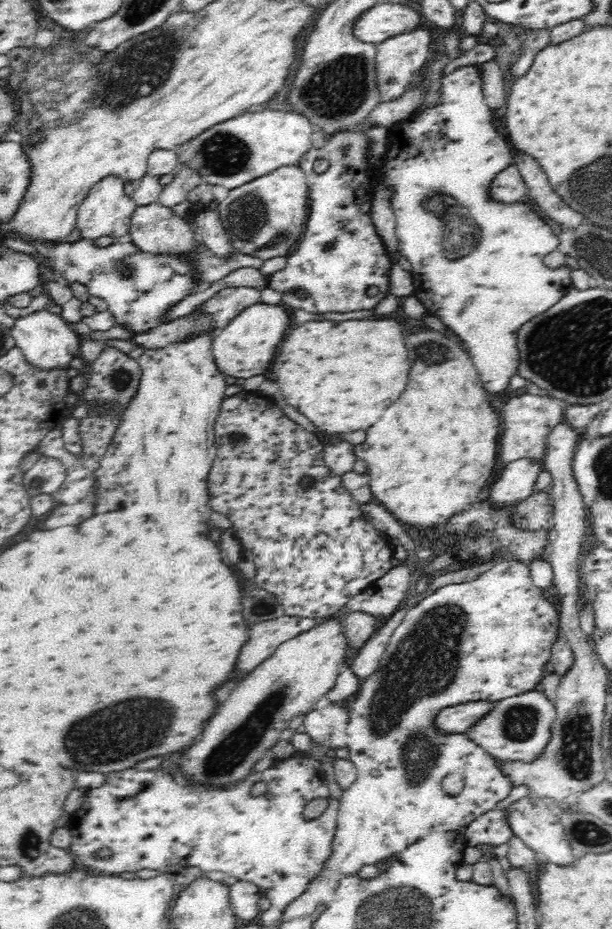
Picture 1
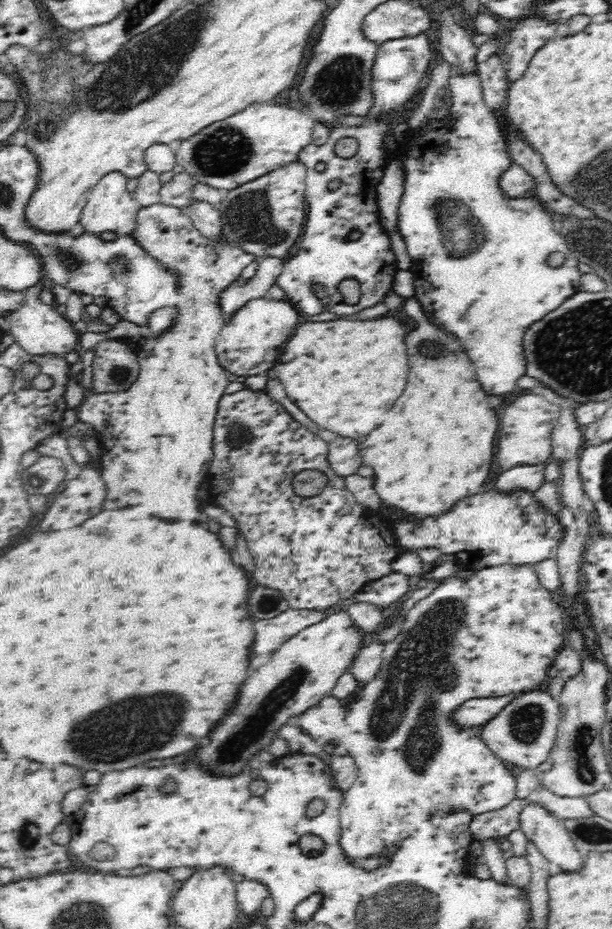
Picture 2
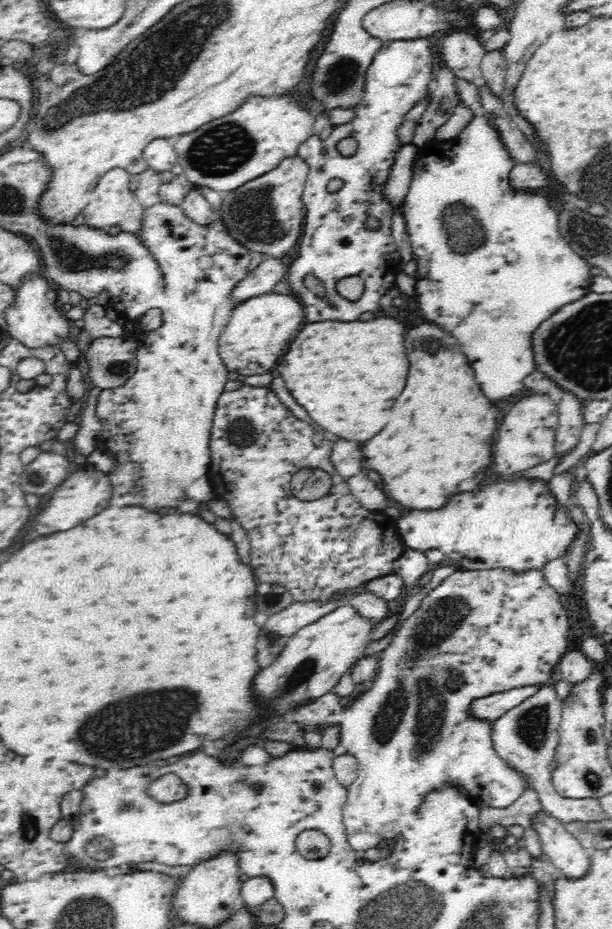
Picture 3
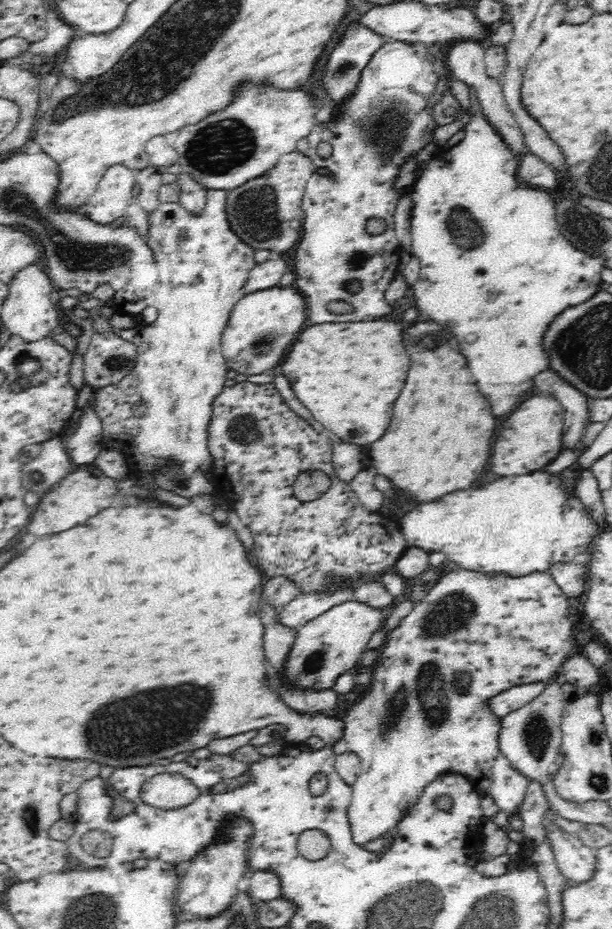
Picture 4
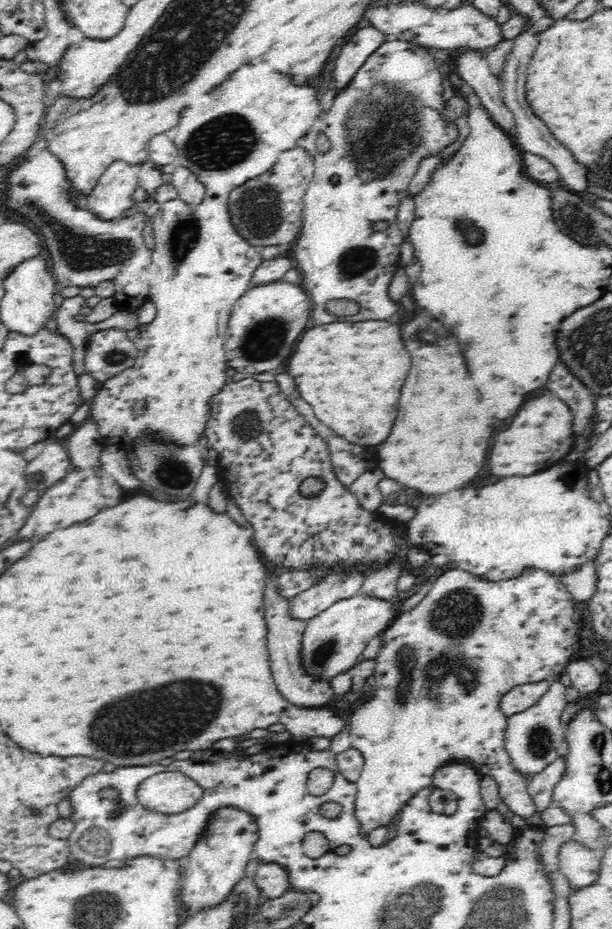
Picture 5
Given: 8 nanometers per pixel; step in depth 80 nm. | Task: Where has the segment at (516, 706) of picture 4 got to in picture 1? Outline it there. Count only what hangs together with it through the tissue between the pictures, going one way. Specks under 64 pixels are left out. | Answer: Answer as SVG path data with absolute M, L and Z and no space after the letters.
M486 699L450 706L438 712L438 718L436 718L438 729L444 733L466 733L480 720L484 720L496 706L498 706L498 701Z

